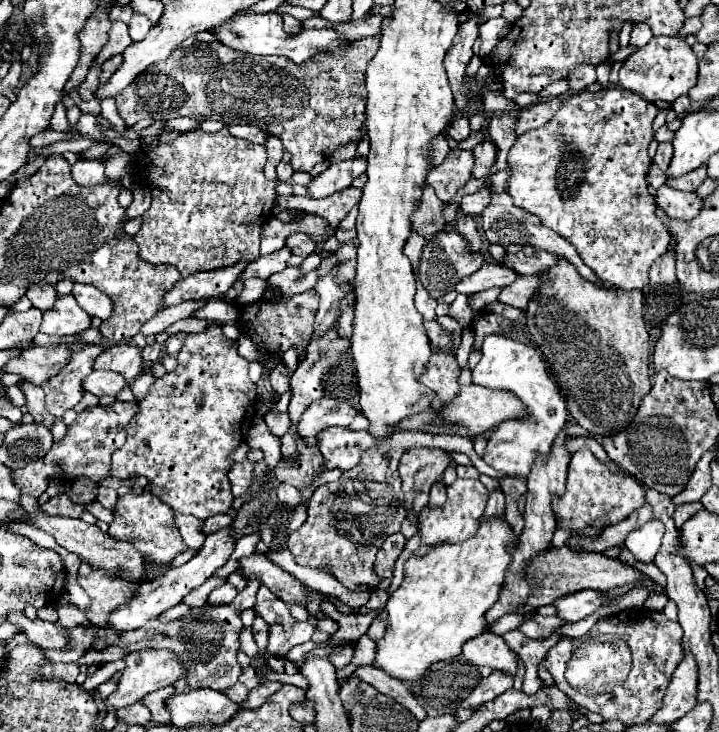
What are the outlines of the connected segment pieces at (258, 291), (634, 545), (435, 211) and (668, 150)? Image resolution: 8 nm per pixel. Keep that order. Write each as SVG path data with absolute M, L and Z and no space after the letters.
M259 278L244 281L244 288L237 298L238 304L249 304L258 301L264 294L267 282Z
M649 520L647 524L643 524L637 530L631 530L625 538L625 546L633 552L633 556L641 562L653 562L659 546L661 546L661 538L663 538L665 526L661 526L661 522Z
M425 186L425 194L421 196L419 212L413 214L413 228L421 236L431 236L431 234L441 232L443 230L441 210L443 210L443 202L435 198L435 194L429 186Z
M659 142L659 148L657 148L657 154L653 158L653 162L661 168L661 170L667 170L669 162L671 162L671 156L673 156L673 146L671 142Z

